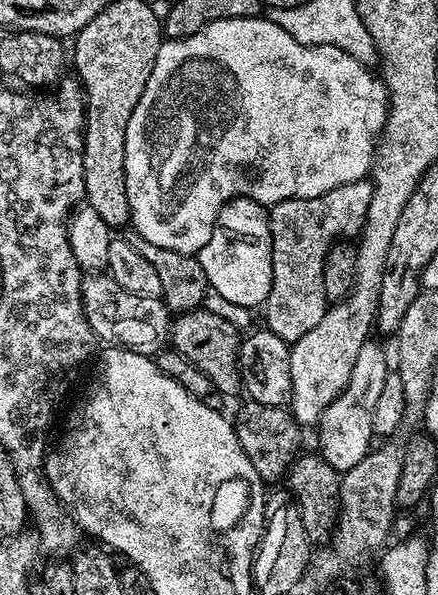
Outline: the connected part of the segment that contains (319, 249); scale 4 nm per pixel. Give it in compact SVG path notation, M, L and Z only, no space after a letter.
M358 179L349 185L337 185L337 189L321 193L321 197L270 204L271 288L265 304L265 327L288 345L305 337L305 333L325 317L329 306L323 284L325 257L332 245L354 240L362 232L372 190L367 179Z

